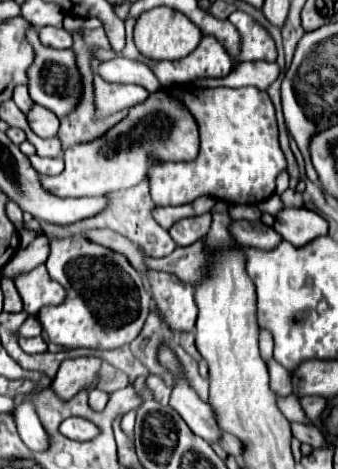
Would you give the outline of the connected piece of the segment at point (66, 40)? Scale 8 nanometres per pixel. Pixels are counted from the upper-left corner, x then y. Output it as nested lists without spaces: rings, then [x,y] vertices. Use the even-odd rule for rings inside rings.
[[[42,27],[40,29],[40,43],[52,49],[70,49],[72,47],[72,35],[64,29],[56,27]]]

